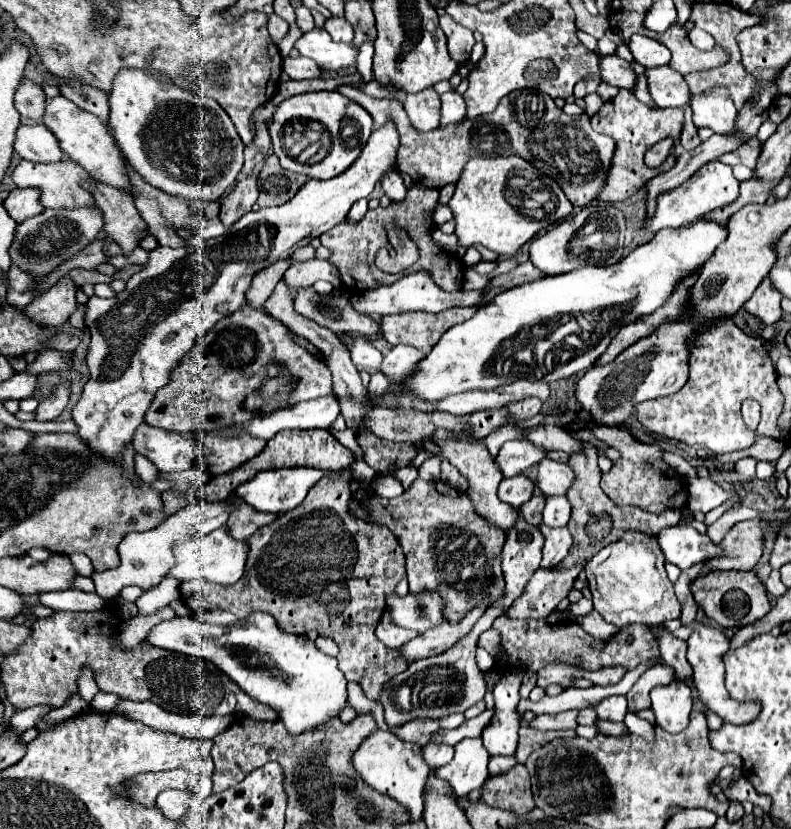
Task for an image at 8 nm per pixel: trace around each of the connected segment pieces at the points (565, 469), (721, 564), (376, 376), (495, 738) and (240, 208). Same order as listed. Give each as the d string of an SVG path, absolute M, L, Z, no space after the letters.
M544 459L536 467L538 467L536 487L544 495L566 495L568 485L572 485L574 479L574 471L566 463Z
M760 519L736 523L728 535L722 539L724 555L712 559L706 571L750 571L756 567L764 549L764 531L766 523Z
M376 371L376 373L370 375L370 385L368 385L368 389L370 389L374 395L382 395L390 385L392 385L392 381L388 381L380 371Z
M507 671L494 687L496 715L492 725L484 727L482 743L490 755L514 755L518 745L521 717L516 713L520 701L523 672Z
M242 177L240 183L236 185L236 191L228 195L222 205L220 205L220 223L230 229L242 215L252 211L254 203L258 199L258 187L256 187L256 177Z

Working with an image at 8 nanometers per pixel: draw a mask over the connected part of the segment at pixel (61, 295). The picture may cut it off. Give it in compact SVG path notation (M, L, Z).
M60 279L58 285L54 285L52 289L35 298L34 303L24 309L28 317L46 327L66 323L74 311L76 311L76 285L64 279Z

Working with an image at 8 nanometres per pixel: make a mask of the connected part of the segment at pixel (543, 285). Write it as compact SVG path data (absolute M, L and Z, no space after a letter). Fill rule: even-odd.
M698 221L694 225L680 229L662 229L654 235L650 243L640 245L628 257L610 267L578 267L576 271L568 271L554 277L542 277L532 283L506 289L500 295L496 295L488 305L478 307L478 311L468 321L450 327L450 331L442 335L442 339L436 343L430 355L420 363L420 371L412 379L404 381L404 385L410 387L412 395L418 395L428 401L440 401L448 395L462 393L468 389L494 389L498 385L514 383L518 379L550 383L556 379L568 379L570 375L576 375L580 371L588 371L596 363L596 359L606 351L608 343L614 339L622 325L642 315L654 313L672 295L676 283L684 277L694 275L710 259L714 247L718 247L724 239L726 227L720 227L714 221ZM544 323L552 323L550 337L562 339L538 339L538 333L534 339L528 339L526 343L518 339L522 329L532 331ZM534 343L542 345L536 349L532 347Z

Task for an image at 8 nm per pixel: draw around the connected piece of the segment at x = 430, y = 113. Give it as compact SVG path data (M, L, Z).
M432 87L406 95L404 109L418 131L432 131L440 127L440 95Z

